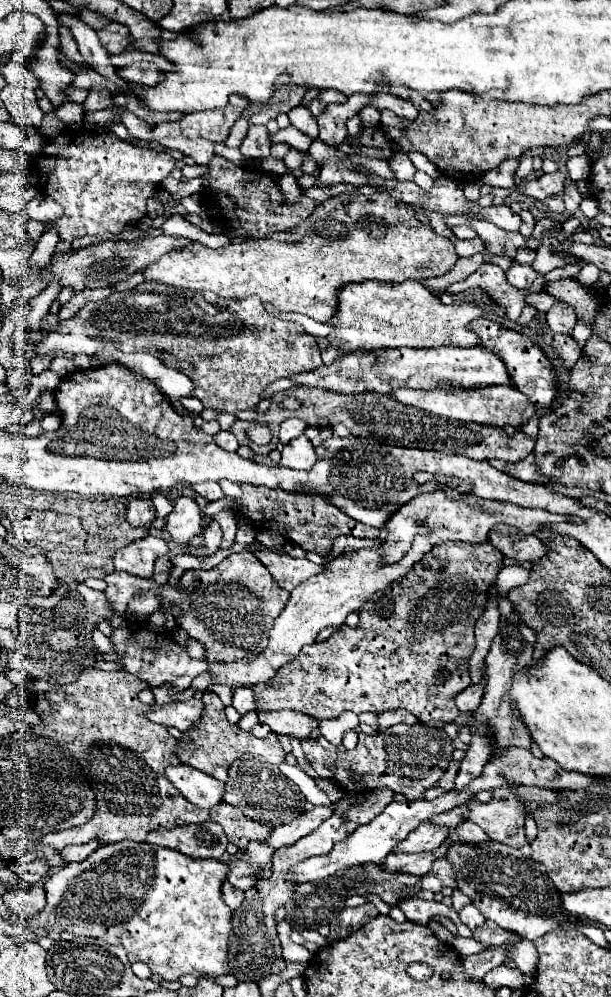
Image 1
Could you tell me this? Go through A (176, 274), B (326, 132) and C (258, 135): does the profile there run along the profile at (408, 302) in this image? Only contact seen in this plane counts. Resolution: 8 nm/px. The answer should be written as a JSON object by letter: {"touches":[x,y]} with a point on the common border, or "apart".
{"A":{"touches":[366,280]},"B":"apart","C":"apart"}

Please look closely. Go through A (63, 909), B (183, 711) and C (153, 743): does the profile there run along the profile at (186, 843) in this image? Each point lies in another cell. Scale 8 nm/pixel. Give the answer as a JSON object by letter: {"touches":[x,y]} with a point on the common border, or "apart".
{"A":{"touches":[182,852]},"B":"apart","C":{"touches":[190,824]}}

